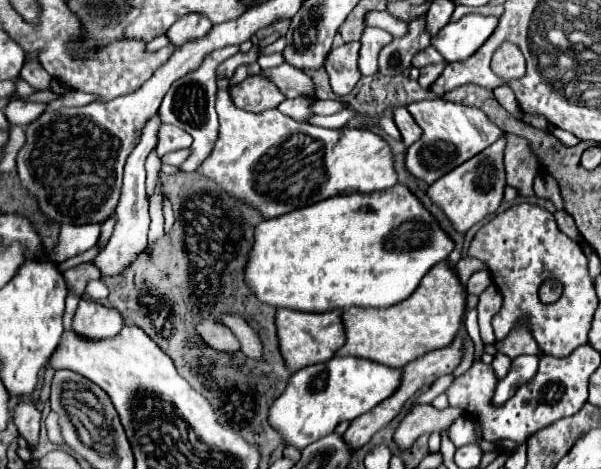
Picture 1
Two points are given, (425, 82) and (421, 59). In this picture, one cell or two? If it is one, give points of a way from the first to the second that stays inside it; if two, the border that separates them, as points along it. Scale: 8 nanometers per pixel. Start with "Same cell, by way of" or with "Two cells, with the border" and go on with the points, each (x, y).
Two cells, with the border (420, 69), (424, 68), (424, 66), (431, 66), (445, 61)

